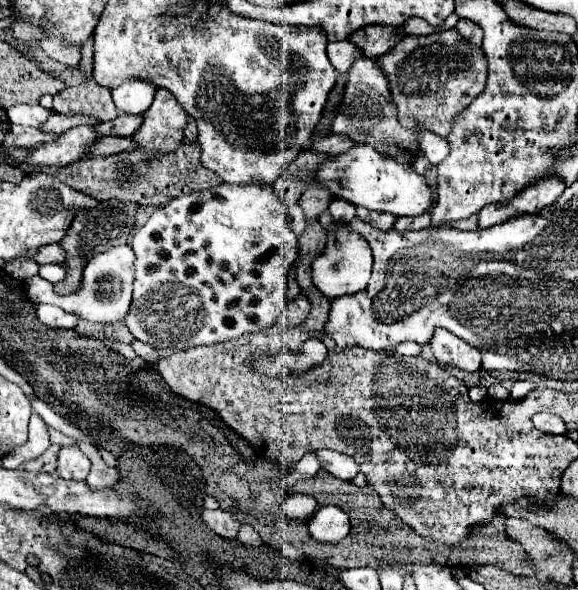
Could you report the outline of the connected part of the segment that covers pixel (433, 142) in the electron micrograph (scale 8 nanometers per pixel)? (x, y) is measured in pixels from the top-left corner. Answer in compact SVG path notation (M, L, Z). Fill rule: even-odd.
M416 127L416 131L418 131L418 145L420 145L422 153L430 159L432 165L438 165L450 153L448 141L434 135L432 131L428 131L424 127Z

